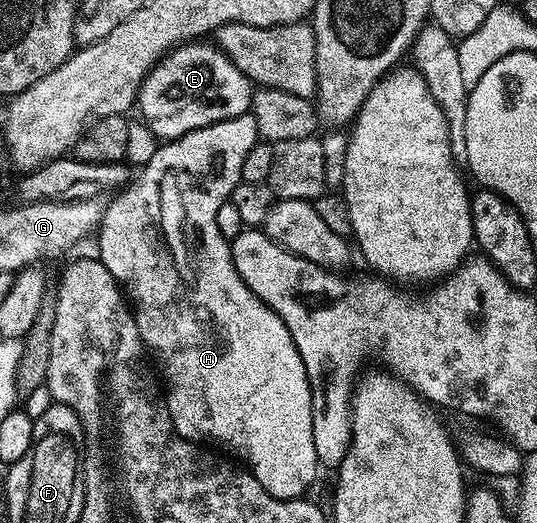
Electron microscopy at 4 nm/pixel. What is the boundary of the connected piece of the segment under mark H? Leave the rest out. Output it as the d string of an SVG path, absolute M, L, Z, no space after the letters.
M251 113L239 115L236 119L227 119L211 123L205 127L194 129L186 133L181 139L170 139L159 144L157 152L154 153L148 164L139 168L131 185L125 186L116 196L113 203L109 202L104 209L104 216L100 219L98 228L99 261L110 269L110 273L120 284L125 296L130 300L136 316L138 333L145 348L152 351L160 358L160 371L163 386L166 388L166 402L168 412L172 418L172 428L184 439L191 443L201 445L212 445L208 443L224 443L228 451L237 455L235 458L241 464L247 465L257 481L268 490L271 495L279 499L298 499L305 494L304 491L316 479L318 464L314 453L314 425L312 424L312 399L304 399L304 383L306 377L306 365L292 367L292 351L296 346L290 337L290 329L280 322L278 313L270 309L260 298L254 294L238 277L238 271L234 269L232 260L232 248L229 240L218 233L218 209L229 202L233 189L242 181L242 161L246 161L246 153L254 149L258 142L255 127L255 117Z

